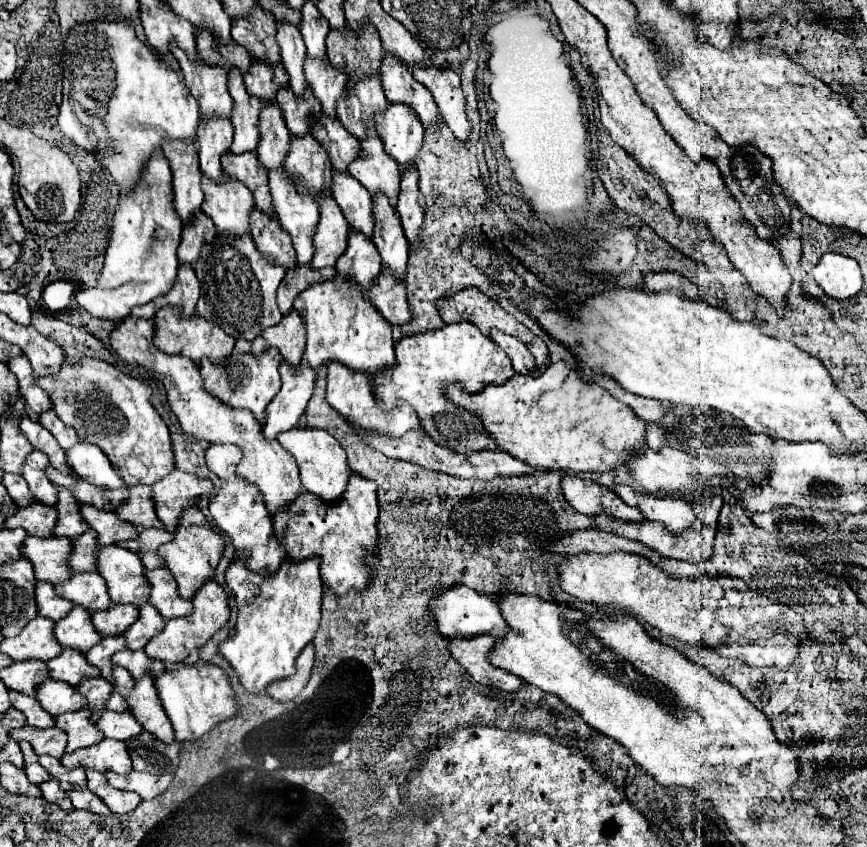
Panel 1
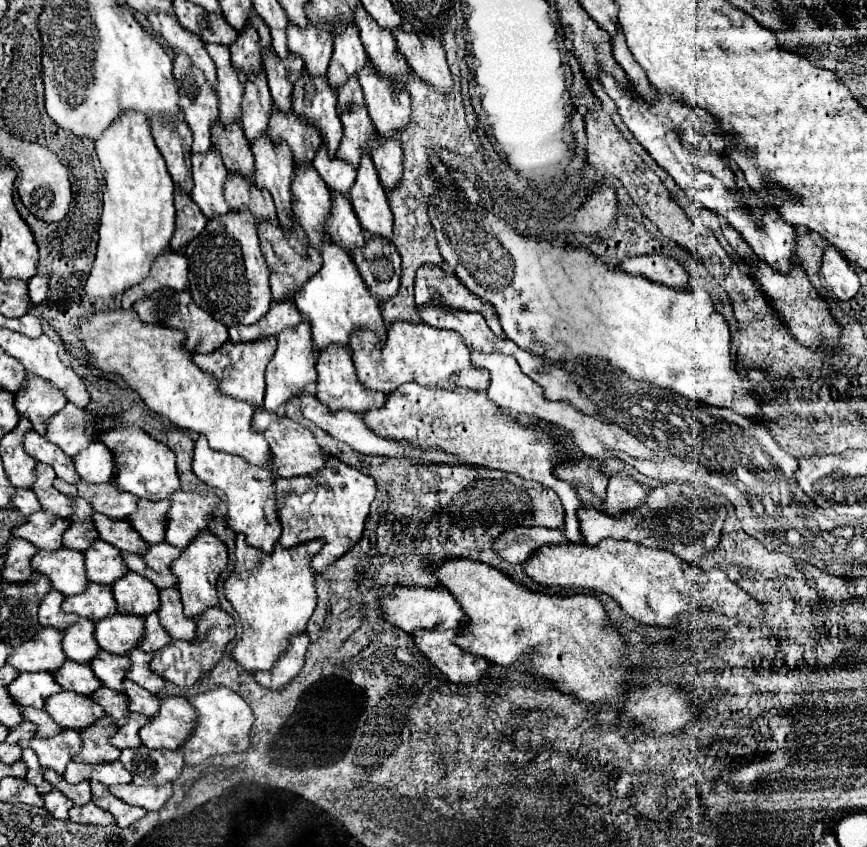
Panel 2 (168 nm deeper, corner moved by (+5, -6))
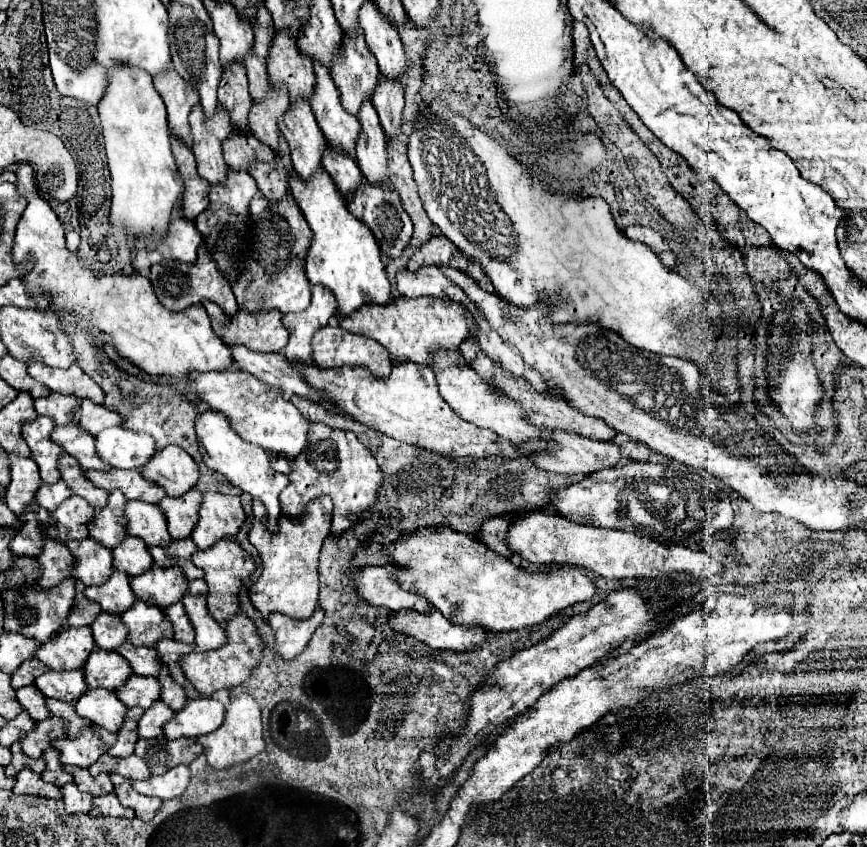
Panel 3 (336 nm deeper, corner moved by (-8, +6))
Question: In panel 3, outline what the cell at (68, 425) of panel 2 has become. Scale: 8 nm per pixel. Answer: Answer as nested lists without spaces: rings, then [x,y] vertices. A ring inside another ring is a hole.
[[[81,400],[79,402],[79,426],[85,428],[87,432],[91,432],[93,436],[97,436],[97,432],[111,428],[111,426],[121,426],[125,422],[125,418],[121,418],[117,412],[107,410],[105,406],[93,404],[91,400]]]

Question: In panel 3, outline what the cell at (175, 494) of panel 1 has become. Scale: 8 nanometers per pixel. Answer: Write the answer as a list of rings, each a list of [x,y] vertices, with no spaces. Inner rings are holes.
[[[205,492],[199,522],[191,534],[199,550],[211,548],[221,538],[233,538],[245,522],[245,512],[237,496]]]

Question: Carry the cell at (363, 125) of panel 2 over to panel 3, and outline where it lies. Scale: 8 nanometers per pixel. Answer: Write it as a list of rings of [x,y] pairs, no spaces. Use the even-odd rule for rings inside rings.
[[[345,36],[345,40],[341,40],[341,56],[337,56],[331,76],[341,92],[345,110],[357,116],[361,102],[371,100],[373,88],[379,80],[377,60],[369,52],[363,36],[357,36],[357,40]]]

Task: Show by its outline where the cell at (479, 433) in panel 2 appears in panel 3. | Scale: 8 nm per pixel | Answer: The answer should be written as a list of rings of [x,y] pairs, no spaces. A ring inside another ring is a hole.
[[[301,362],[293,366],[301,374],[301,378],[305,378],[307,384],[311,384],[311,388],[321,392],[321,396],[327,398],[331,404],[335,404],[343,414],[395,440],[417,444],[427,450],[437,450],[449,458],[461,458],[461,456],[519,458],[531,452],[545,450],[545,444],[541,444],[539,440],[531,440],[523,448],[513,448],[511,442],[499,438],[495,432],[477,428],[471,422],[465,422],[463,418],[459,418],[449,408],[449,404],[439,396],[435,374],[429,366],[415,364],[415,362],[393,364],[387,380],[373,376],[373,372],[369,372],[367,368],[323,370],[317,366],[305,366]]]

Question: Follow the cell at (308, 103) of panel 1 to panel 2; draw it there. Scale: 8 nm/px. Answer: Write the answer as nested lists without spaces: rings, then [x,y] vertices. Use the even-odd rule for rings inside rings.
[[[274,50],[264,54],[264,70],[270,86],[270,94],[274,100],[274,106],[288,114],[292,110],[292,92],[294,84],[298,82],[298,76],[304,72],[304,64],[294,54],[288,56],[288,60],[278,60]]]

